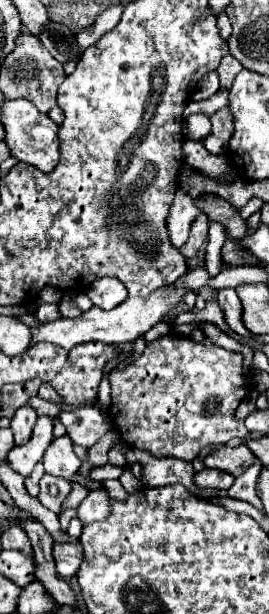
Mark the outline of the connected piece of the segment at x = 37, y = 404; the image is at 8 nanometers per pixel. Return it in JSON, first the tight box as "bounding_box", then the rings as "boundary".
{"bounding_box":[28,396,73,417],"boundary":[[[34,396],[29,399],[28,404],[34,408],[38,415],[50,415],[52,417],[58,417],[61,410],[72,411],[73,408],[69,408],[67,404],[62,404],[62,406],[58,406],[52,402],[41,399],[38,396]]]}

